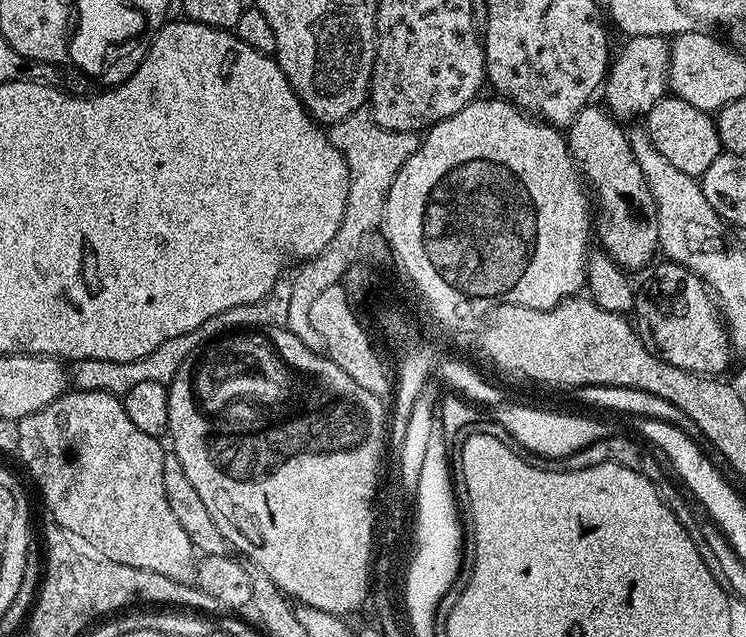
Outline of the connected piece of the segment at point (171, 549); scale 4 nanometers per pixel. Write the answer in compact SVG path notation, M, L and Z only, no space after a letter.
M69 390L48 406L42 406L42 410L18 421L18 457L40 487L40 496L55 523L86 538L110 562L148 568L186 584L195 581L198 553L170 511L170 502L166 502L166 486L162 486L166 448L160 443L157 437L138 430L130 422L130 414L126 414L123 399L109 392Z

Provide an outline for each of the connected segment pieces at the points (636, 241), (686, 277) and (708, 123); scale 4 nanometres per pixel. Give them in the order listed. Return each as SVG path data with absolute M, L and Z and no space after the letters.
M590 102L580 111L578 118L574 118L574 122L568 125L566 139L568 153L572 155L581 177L587 181L594 193L594 204L598 209L594 216L594 236L595 239L600 239L599 247L620 269L631 270L630 268L644 267L647 269L653 263L652 255L657 255L660 246L658 206L654 202L654 194L650 194L650 186L646 186L642 166L634 162L634 150L630 150L627 131L621 127L616 117L611 116L599 103Z
M671 262L658 264L651 269L652 288L658 295L665 296L668 301L664 304L665 312L660 308L641 308L641 306L635 309L634 315L636 314L641 320L638 328L643 339L666 362L699 376L719 377L721 375L719 372L724 372L728 368L730 345L712 293L708 291L707 284L686 266Z
M671 94L648 111L646 127L650 134L650 142L658 148L659 153L678 166L682 174L690 174L697 178L710 170L710 162L722 154L715 119L709 113L698 110L698 106L690 106L690 102L680 100Z

